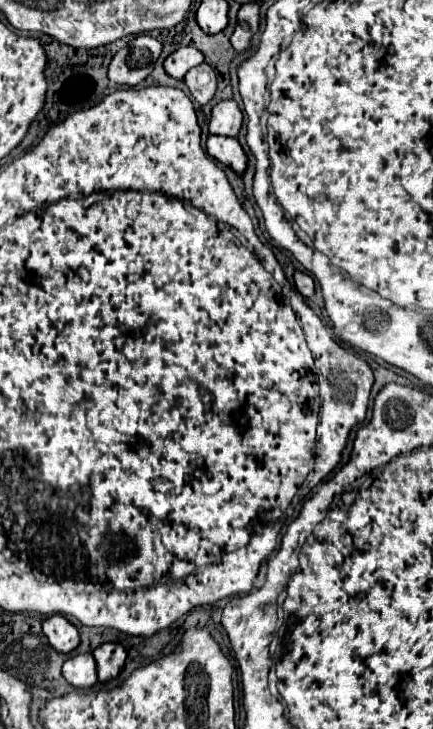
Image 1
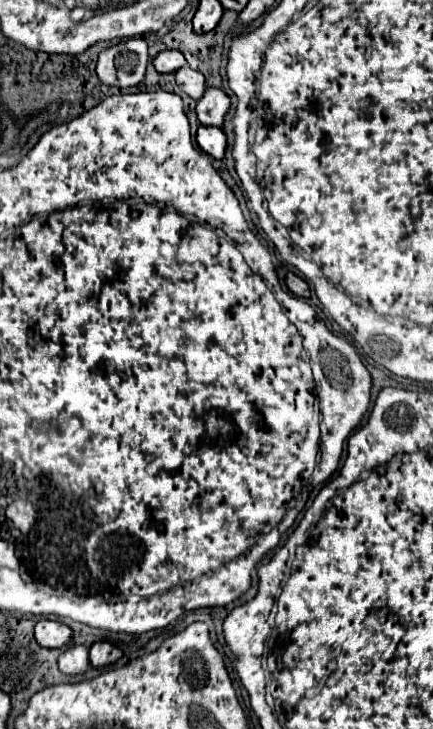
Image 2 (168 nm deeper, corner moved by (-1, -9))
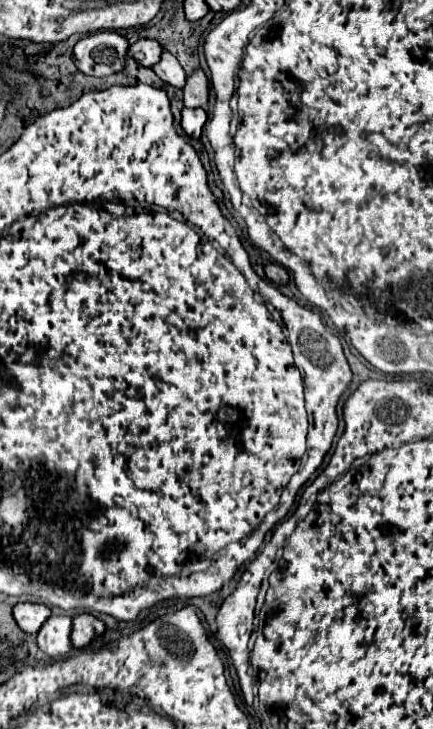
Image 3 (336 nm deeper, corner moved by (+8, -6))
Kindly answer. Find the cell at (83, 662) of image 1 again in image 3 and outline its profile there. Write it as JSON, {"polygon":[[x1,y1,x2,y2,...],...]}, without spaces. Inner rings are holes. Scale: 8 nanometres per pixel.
{"polygon":[[49,616,49,622,37,632,37,646,53,660,63,658,71,648,71,618,69,616]]}

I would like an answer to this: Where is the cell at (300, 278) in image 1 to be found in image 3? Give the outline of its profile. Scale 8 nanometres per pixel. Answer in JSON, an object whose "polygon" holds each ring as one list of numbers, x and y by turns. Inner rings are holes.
{"polygon":[[265,262,263,270,265,270,265,276,267,276,271,282,275,282,275,284,287,284,287,282,289,282,289,274,287,274,287,270,285,270,283,266,279,266,279,264]]}

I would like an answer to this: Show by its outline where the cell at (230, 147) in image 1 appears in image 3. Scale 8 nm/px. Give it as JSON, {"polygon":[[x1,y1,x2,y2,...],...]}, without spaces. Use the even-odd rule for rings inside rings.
{"polygon":[[183,108,181,110,181,128,185,130,187,136,191,136,195,140,201,136,201,128,203,128,205,120,207,120,207,114,203,108,197,108,197,110]]}

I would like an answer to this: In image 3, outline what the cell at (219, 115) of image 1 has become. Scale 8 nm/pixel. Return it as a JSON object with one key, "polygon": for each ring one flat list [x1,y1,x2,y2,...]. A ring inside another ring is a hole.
{"polygon":[[201,68,187,74,187,82,183,88,183,102,187,108,205,108,207,92,209,92,209,84,207,84,207,76,203,74]]}

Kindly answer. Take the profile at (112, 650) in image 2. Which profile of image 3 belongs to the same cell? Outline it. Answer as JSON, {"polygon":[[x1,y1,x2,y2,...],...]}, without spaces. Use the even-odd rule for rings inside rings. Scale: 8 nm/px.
{"polygon":[[79,614,73,616,73,626,71,626,71,644,75,648,81,648,89,644,93,638,99,638,105,632,105,624,97,620,91,614]]}

